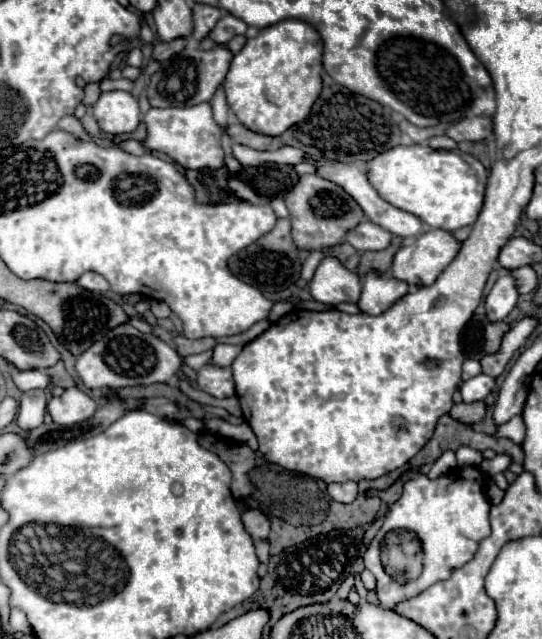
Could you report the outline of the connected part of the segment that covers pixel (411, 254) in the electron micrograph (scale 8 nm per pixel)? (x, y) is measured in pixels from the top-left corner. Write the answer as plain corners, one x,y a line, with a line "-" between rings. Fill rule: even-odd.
431,229
395,253
391,277
427,287
455,259
459,247
461,243
449,231

